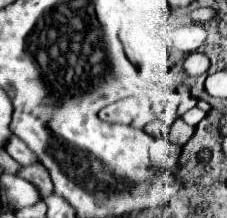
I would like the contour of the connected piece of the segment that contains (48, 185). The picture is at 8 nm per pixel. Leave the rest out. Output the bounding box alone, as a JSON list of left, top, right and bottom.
[18,163,52,197]

